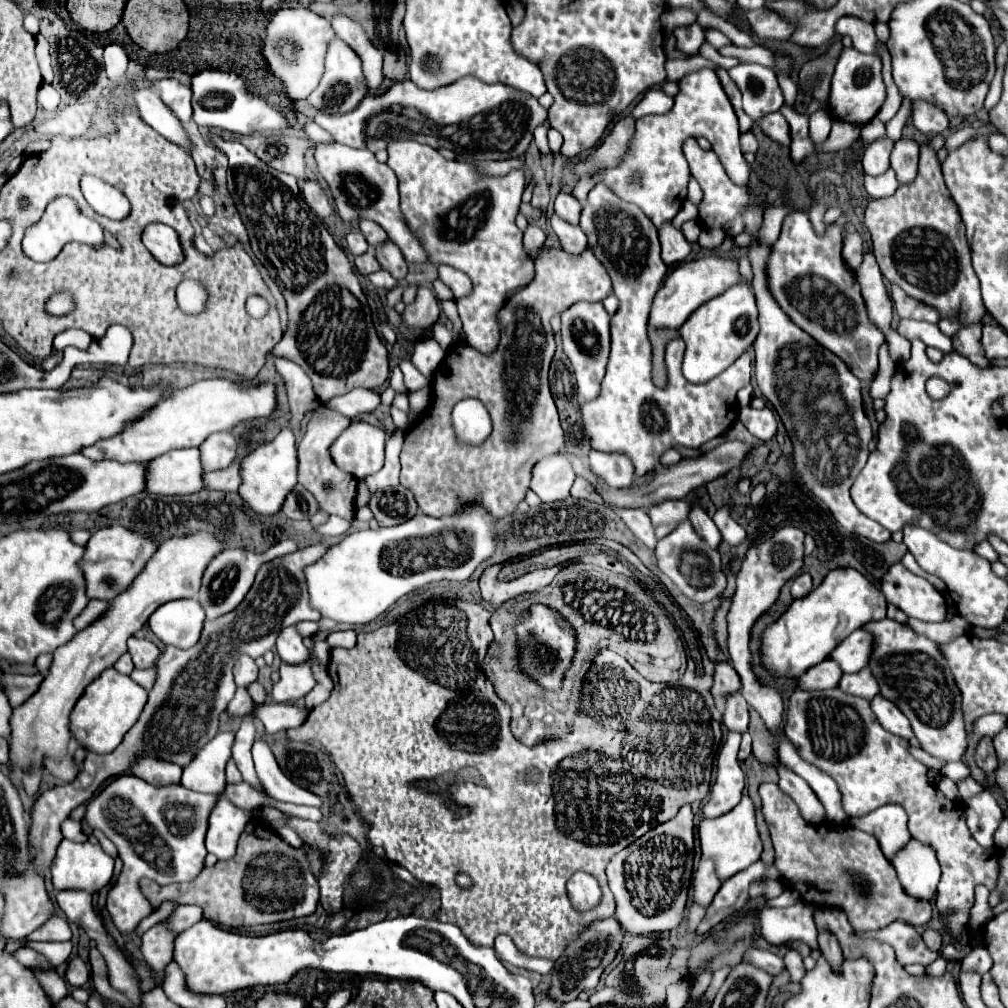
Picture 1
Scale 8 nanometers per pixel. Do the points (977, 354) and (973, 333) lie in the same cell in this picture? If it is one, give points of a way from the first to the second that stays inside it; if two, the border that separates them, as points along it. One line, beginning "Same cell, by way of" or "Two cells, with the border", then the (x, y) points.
Same cell, by way of (970, 344)

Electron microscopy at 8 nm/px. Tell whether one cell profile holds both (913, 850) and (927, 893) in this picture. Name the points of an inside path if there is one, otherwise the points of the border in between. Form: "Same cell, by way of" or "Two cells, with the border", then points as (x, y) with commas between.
Same cell, by way of (920, 872)

